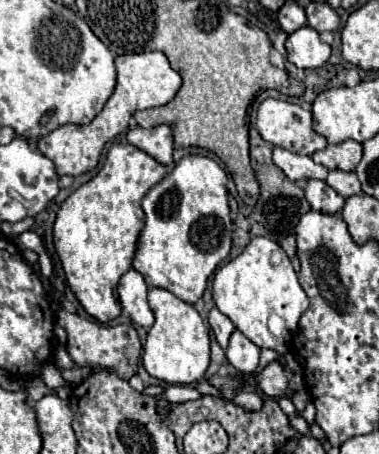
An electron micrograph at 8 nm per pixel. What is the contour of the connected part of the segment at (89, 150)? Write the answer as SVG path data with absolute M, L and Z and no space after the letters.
M162 52L118 56L116 70L118 70L116 90L110 96L110 100L106 102L104 110L88 126L66 124L66 126L60 126L58 130L50 132L42 140L38 140L38 150L54 162L56 172L60 176L78 176L78 174L84 174L84 172L96 168L96 164L102 156L104 144L128 128L128 120L134 116L136 110L168 104L182 86L180 74L176 70L172 70L168 58Z

